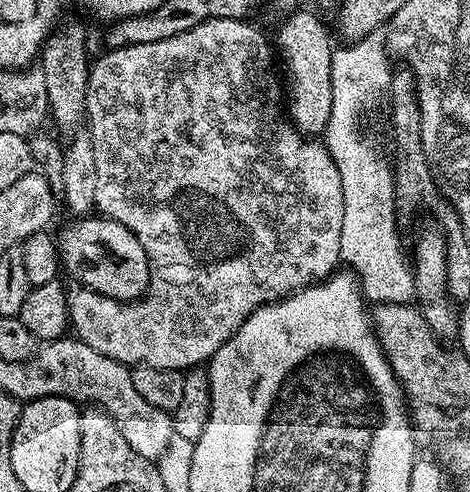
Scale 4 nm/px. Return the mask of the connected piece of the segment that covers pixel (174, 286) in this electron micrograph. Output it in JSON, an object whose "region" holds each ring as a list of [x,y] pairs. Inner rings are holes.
{"region":[[[210,18],[207,22],[189,28],[189,32],[177,32],[177,36],[169,36],[169,40],[116,46],[108,49],[108,54],[101,55],[96,62],[94,59],[90,63],[85,130],[91,135],[93,160],[97,160],[95,205],[102,217],[117,220],[117,224],[125,224],[125,228],[129,228],[137,240],[141,240],[151,279],[147,293],[133,302],[119,302],[86,288],[72,289],[67,300],[71,318],[69,326],[80,342],[89,344],[89,348],[97,348],[101,356],[109,356],[109,360],[117,360],[125,367],[148,366],[184,372],[202,367],[210,362],[225,340],[235,335],[237,328],[245,324],[254,310],[286,298],[297,290],[304,290],[312,282],[330,278],[340,265],[343,212],[341,177],[338,176],[337,166],[322,141],[311,136],[304,137],[291,123],[285,113],[285,94],[281,89],[272,43],[270,46],[266,36],[249,23],[242,18]]]}

